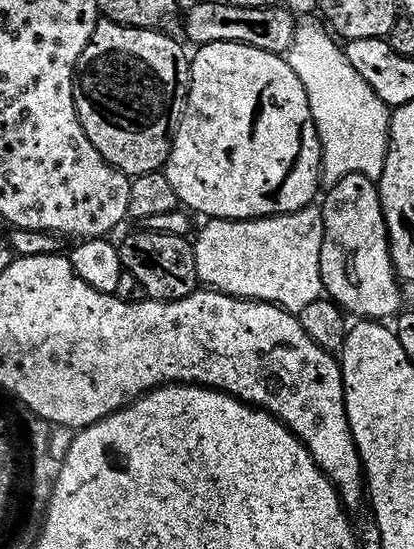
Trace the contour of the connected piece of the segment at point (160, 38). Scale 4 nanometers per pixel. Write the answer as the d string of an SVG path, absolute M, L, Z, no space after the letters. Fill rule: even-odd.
M126 27L126 47L130 49L130 52L120 51L116 43L110 43L110 47L80 47L80 52L84 54L83 59L76 55L77 61L82 63L82 83L88 86L88 91L93 95L97 101L84 101L84 99L78 99L75 103L75 112L80 115L80 123L83 124L86 129L86 137L90 140L90 145L97 150L97 154L100 154L100 163L107 162L111 167L119 167L121 171L124 172L124 183L131 180L131 177L137 175L151 175L153 173L159 172L161 168L165 166L168 162L168 152L170 150L170 139L169 136L164 136L168 131L168 119L164 114L168 110L172 109L174 111L180 111L179 113L184 113L188 111L188 96L190 94L190 84L193 82L191 70L184 69L180 71L180 63L176 59L180 59L184 55L184 51L175 43L174 40L168 36L168 33L161 33L159 31L143 31L140 27ZM104 109L112 114L112 122L108 121L108 117L104 114Z

